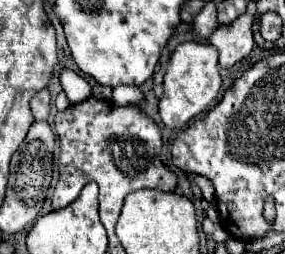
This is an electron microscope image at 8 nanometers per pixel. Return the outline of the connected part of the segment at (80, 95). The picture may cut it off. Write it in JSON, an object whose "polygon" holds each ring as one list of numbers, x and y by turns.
{"polygon":[[61,69,61,85,65,95,71,99,71,103,79,103,91,97,91,91,93,91,91,85,71,69]]}

